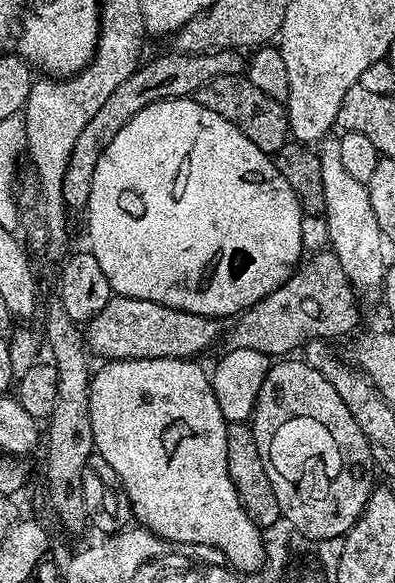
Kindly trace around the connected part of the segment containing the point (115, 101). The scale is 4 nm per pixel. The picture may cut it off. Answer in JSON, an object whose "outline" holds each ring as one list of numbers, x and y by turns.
{"outline":[[220,50,205,54,169,53,162,54,159,58,152,59,151,62,149,60,143,61,138,70,132,72,132,76,128,76,128,80,124,80,124,84,120,84,120,88,116,88,116,92,112,92,112,96,108,96,108,100,104,100,104,104,98,109,96,116,92,116,92,120,88,120,88,124,84,124,80,136,76,136,76,148,72,148,72,156,68,156,68,168,64,172,64,184,62,185,62,201,67,211,85,211,88,196,92,192,92,172,96,172,96,164,100,160,104,148,108,144,112,144,112,136,116,136,116,132,120,132,120,128,124,128,124,124,128,124,128,120,133,114,148,108,148,104,156,104,160,100,189,98,198,91,200,84,208,84,208,80,212,80,212,76,241,74,244,70,244,58,241,58,243,55,232,50]]}

